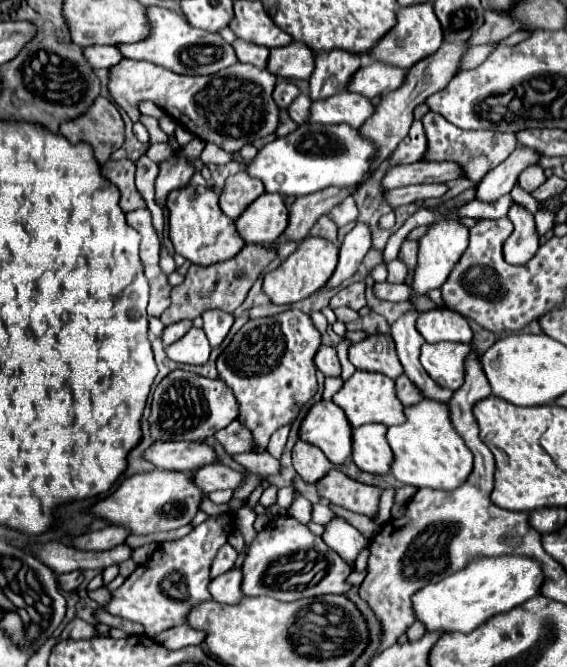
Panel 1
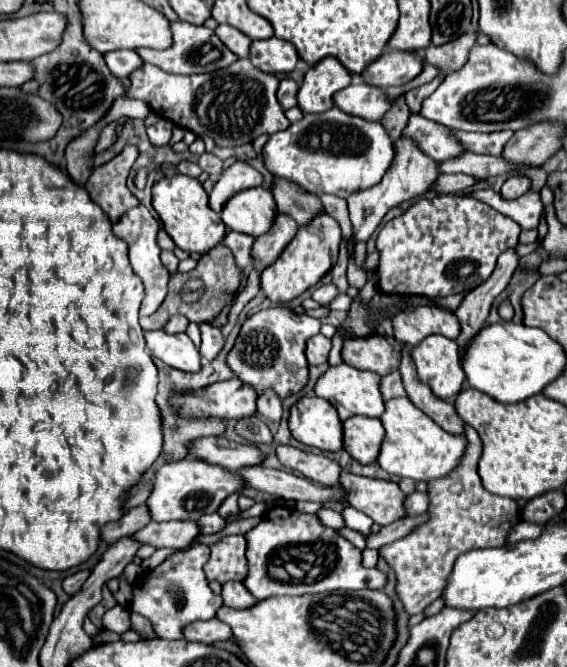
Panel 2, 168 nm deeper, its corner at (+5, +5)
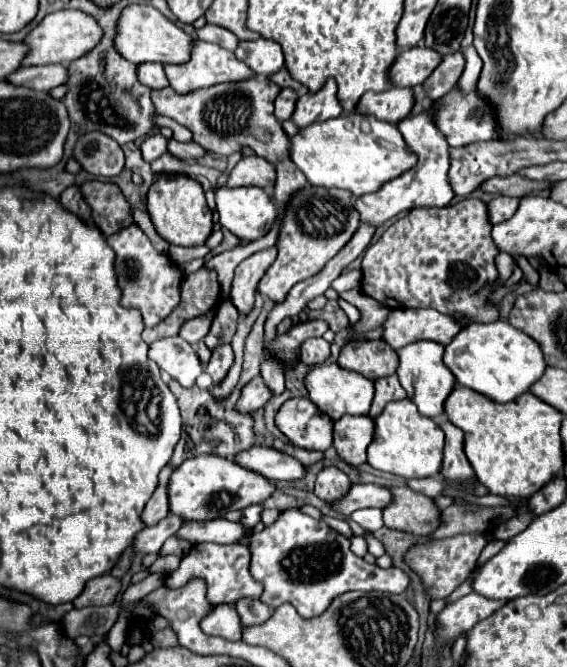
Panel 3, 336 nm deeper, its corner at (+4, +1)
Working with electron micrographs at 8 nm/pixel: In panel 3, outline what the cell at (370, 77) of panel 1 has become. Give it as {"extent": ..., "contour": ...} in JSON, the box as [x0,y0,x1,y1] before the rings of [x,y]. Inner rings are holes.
{"extent":[389,46,441,88],"contour":[[[427,46],[403,50],[389,70],[391,84],[401,88],[413,88],[417,84],[423,84],[439,66],[439,62],[441,56],[435,50],[429,50]]]}

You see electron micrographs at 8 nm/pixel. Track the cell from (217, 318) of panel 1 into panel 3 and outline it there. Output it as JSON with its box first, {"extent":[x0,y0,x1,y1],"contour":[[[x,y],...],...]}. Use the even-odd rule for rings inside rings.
{"extent":[205,344,233,384],"contour":[[[223,344],[217,350],[213,350],[205,372],[213,378],[213,384],[219,384],[227,376],[231,364],[233,364],[233,350],[229,344]]]}

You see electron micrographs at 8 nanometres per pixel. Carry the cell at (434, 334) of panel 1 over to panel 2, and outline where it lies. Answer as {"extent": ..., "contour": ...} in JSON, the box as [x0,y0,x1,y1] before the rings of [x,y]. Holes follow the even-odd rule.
{"extent":[392,306,460,346],"contour":[[[416,306],[398,312],[392,318],[394,326],[394,338],[416,346],[430,334],[442,334],[446,338],[456,340],[460,334],[458,318],[442,308],[436,306]]]}

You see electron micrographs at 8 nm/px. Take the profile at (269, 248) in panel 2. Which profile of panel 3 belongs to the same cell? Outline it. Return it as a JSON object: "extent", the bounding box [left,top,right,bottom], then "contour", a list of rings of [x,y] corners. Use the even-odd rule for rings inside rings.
{"extent":[231,246,277,316],"contour":[[[273,246],[253,254],[251,258],[243,260],[237,266],[233,286],[231,286],[231,302],[241,316],[247,316],[253,310],[259,280],[263,278],[263,274],[267,272],[267,268],[273,264],[275,258],[277,258],[277,250]]]}

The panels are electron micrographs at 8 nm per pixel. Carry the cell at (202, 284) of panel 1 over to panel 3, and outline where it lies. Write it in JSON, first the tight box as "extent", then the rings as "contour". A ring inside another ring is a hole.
{"extent":[143,268,221,344],"contour":[[[201,268],[201,270],[185,276],[181,304],[157,326],[145,328],[143,340],[147,344],[153,344],[159,338],[179,336],[183,322],[209,312],[219,302],[219,292],[221,292],[221,288],[217,282],[217,274],[213,270]]]}

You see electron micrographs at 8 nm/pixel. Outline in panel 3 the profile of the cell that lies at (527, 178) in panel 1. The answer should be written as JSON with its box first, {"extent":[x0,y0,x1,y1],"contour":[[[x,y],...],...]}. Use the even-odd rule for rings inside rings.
{"extent":[487,196,519,224],"contour":[[[497,196],[497,198],[493,198],[487,204],[491,224],[499,224],[499,222],[511,218],[517,212],[517,206],[519,206],[517,198],[509,198],[509,196]]]}

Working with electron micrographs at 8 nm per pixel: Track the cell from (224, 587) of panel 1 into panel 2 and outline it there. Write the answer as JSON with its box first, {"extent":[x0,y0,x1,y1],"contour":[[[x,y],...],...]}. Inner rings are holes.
{"extent":[222,582,256,610],"contour":[[[226,582],[222,584],[222,600],[226,606],[242,610],[242,608],[250,608],[256,598],[252,598],[252,594],[246,590],[246,586],[242,582]]]}

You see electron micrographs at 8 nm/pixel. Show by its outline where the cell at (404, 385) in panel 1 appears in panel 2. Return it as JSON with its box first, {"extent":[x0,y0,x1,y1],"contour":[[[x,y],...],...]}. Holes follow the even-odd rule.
{"extent":[380,372,406,400],"contour":[[[392,372],[392,374],[388,374],[388,376],[382,378],[382,382],[380,382],[380,392],[382,392],[384,400],[392,400],[392,398],[402,398],[402,396],[406,396],[404,386],[402,386],[402,382],[400,382],[400,378],[398,378],[398,372]]]}

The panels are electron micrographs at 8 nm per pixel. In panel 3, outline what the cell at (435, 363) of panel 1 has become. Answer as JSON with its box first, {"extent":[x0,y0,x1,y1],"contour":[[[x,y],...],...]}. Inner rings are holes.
{"extent":[397,340,455,418],"contour":[[[421,340],[421,342],[413,342],[409,346],[403,346],[401,350],[397,350],[397,356],[399,356],[399,366],[397,366],[399,382],[407,390],[409,400],[413,400],[415,406],[419,408],[419,414],[423,414],[427,418],[441,416],[445,398],[451,394],[451,390],[455,386],[453,374],[443,364],[443,346],[437,342]]]}

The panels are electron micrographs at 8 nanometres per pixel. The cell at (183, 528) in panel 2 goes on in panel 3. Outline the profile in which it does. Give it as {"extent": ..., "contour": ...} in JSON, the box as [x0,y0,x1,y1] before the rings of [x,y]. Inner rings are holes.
{"extent":[177,518,253,544],"contour":[[[215,518],[209,522],[185,522],[177,532],[179,538],[189,540],[191,544],[215,542],[215,544],[235,544],[245,536],[251,536],[253,528],[247,528],[239,522],[229,522],[225,518]]]}

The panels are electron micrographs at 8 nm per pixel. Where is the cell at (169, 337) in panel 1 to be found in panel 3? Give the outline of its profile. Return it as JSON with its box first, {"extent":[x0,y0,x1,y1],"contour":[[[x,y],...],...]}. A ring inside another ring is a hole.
{"extent":[179,304,219,344],"contour":[[[219,304],[215,306],[213,312],[209,310],[209,314],[203,314],[203,316],[197,316],[197,318],[185,322],[183,328],[181,328],[181,334],[179,334],[179,336],[181,336],[183,340],[187,340],[189,344],[197,344],[197,342],[201,342],[201,340],[207,336],[209,328],[211,328],[211,324],[213,324],[213,318],[217,316],[217,310],[219,310]]]}

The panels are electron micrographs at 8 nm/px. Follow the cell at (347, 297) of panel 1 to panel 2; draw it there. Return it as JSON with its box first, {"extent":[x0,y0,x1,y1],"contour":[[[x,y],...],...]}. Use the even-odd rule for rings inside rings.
{"extent":[312,284,340,306],"contour":[[[322,284],[312,292],[312,298],[322,304],[322,306],[330,306],[330,302],[340,294],[340,290],[334,284]]]}

